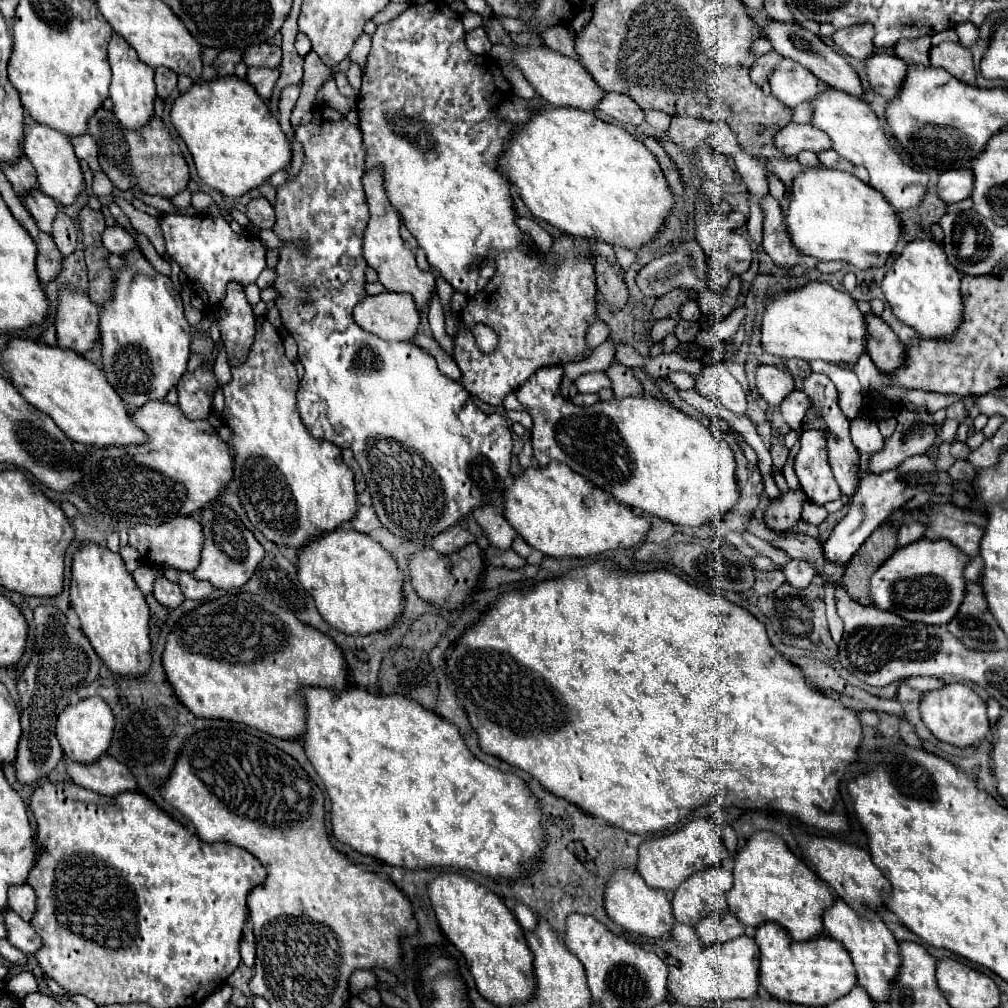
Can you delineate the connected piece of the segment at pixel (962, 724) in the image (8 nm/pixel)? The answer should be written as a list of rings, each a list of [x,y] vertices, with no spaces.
[[[945,684],[939,690],[927,692],[921,702],[921,716],[923,716],[925,726],[933,732],[933,736],[937,740],[947,742],[957,748],[967,748],[967,746],[979,744],[991,732],[985,702],[965,684]]]

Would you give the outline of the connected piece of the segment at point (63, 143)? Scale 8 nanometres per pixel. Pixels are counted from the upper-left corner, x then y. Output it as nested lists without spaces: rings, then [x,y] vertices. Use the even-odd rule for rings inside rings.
[[[31,122],[25,126],[25,140],[23,140],[23,152],[33,162],[37,176],[39,176],[39,188],[43,194],[51,196],[57,204],[71,206],[77,196],[85,190],[83,172],[79,166],[79,160],[73,152],[73,144],[69,144],[69,138],[53,128],[47,128],[43,124]]]

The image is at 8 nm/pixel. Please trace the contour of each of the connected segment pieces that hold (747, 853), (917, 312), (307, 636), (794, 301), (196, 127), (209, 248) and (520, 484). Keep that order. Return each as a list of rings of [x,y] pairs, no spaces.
[[[757,832],[749,838],[749,842],[737,852],[735,862],[733,862],[733,888],[727,892],[727,902],[729,902],[729,910],[745,924],[745,926],[761,926],[763,922],[775,922],[781,928],[785,928],[785,932],[799,942],[811,940],[815,936],[823,934],[823,914],[827,908],[833,906],[833,902],[837,900],[835,894],[831,892],[829,884],[825,884],[825,880],[821,880],[805,862],[801,862],[785,844],[783,838],[775,838],[775,834],[771,832]]]
[[[933,240],[909,242],[903,254],[895,260],[891,272],[887,272],[887,276],[883,278],[881,288],[893,308],[893,314],[903,324],[913,328],[921,338],[951,338],[961,324],[961,274],[953,268],[953,264],[949,264],[943,248]]]
[[[227,594],[185,614],[167,636],[163,668],[179,700],[197,718],[239,722],[283,740],[301,738],[305,732],[307,710],[305,698],[301,696],[303,688],[319,686],[345,690],[349,686],[341,648],[337,648],[327,634],[303,624],[291,612],[257,594]]]
[[[809,282],[793,292],[775,290],[767,296],[763,328],[761,328],[761,346],[769,354],[775,354],[781,358],[799,358],[799,360],[807,360],[807,362],[823,360],[829,364],[855,366],[859,356],[865,354],[865,344],[867,344],[867,322],[849,292],[835,290],[827,282]]]
[[[237,76],[193,84],[171,108],[171,122],[193,154],[197,174],[225,196],[239,198],[291,164],[291,146],[269,104]]]
[[[165,214],[159,218],[159,228],[163,232],[167,254],[173,258],[193,282],[195,292],[211,308],[217,308],[225,298],[229,282],[239,282],[243,286],[253,284],[257,276],[267,268],[265,256],[267,248],[253,234],[235,234],[225,218],[199,214],[199,216],[181,216]]]
[[[561,462],[547,468],[529,468],[507,488],[505,518],[533,548],[553,558],[587,558],[617,548],[633,548],[645,540],[651,522],[617,502]]]

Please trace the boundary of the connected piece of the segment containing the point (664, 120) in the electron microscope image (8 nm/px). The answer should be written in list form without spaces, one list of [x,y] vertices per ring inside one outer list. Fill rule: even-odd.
[[[645,112],[645,116],[647,116],[647,124],[651,124],[657,134],[659,132],[665,132],[669,128],[669,116],[667,114],[661,114],[661,112]]]

